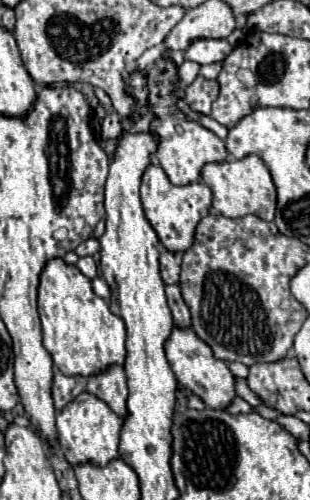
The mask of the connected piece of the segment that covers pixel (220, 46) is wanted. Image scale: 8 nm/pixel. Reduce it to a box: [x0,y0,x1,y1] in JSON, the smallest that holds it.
[183,38,231,64]

